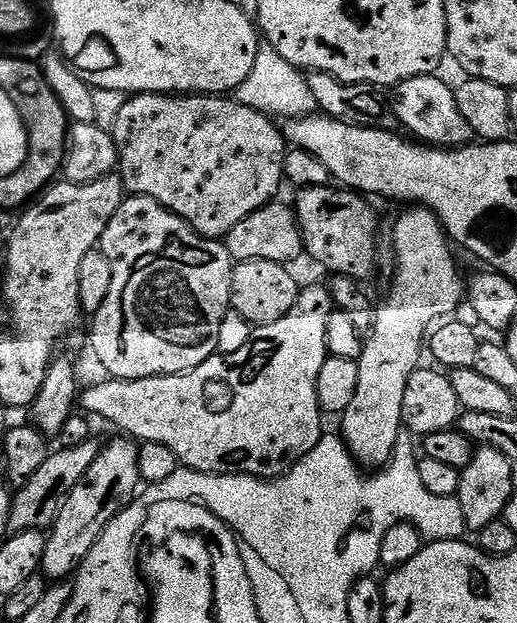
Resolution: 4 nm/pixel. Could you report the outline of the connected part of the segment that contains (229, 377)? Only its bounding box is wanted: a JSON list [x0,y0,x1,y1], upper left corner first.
[80,285,335,478]

